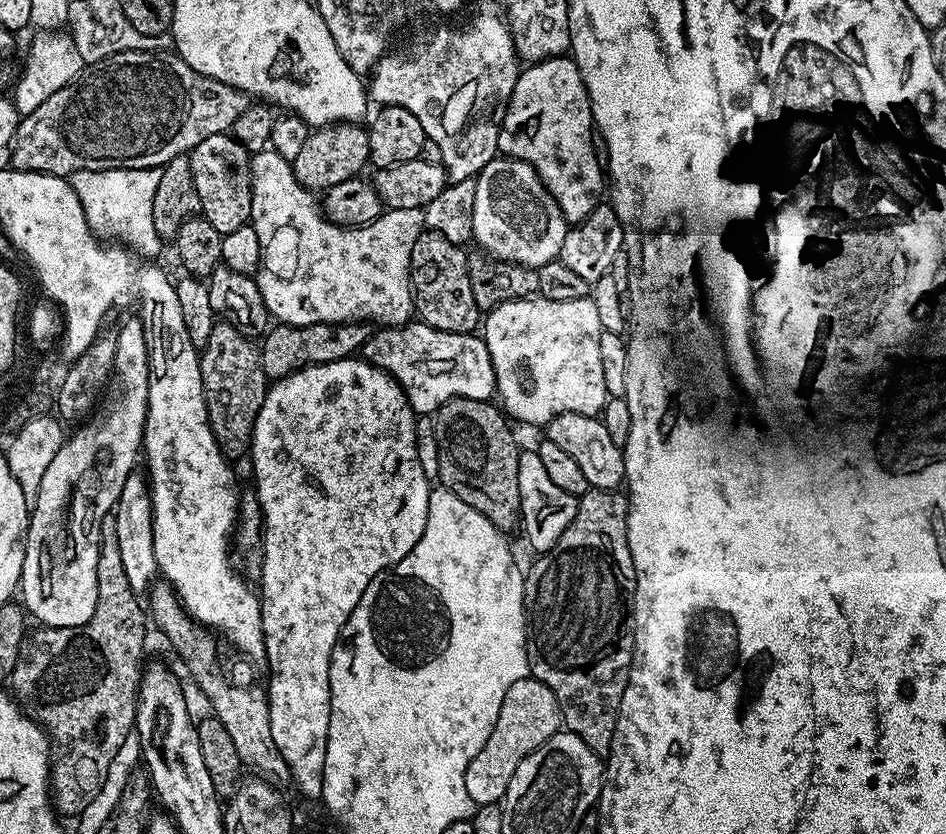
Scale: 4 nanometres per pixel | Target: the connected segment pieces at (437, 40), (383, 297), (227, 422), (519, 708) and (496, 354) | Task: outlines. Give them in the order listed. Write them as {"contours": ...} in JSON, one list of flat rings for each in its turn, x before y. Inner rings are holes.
{"contours":[[[480,12,473,18,472,24,466,25,465,28,436,28,430,31,426,36,415,42,411,54,394,54,394,52,390,52,382,56,372,71,370,79,373,79,368,82,368,93,375,103,378,102,377,105,398,105,410,110,410,114,414,114,418,118,418,122,422,123,425,137,432,142,438,142,438,150,442,150,442,164,446,169,447,179,449,181,461,180,462,178,479,176,481,170,491,160,497,159,498,134,500,133,498,113,501,111,502,105,512,96,512,91,516,85,516,77,520,75,521,71,522,68,516,55,516,47,512,41,512,31,508,28,505,17,500,14,495,16,492,12]],[[271,150,257,152,251,157,252,162,252,215,250,223,258,234,260,259,262,267,255,277,256,284,262,294,262,302,266,306,269,317,273,321,290,326,310,326,311,324,358,324,367,322,372,326,387,326,397,328,399,324,409,323,414,316,414,301,412,299,412,279,410,278,410,250,414,250,414,242,418,242,421,232,425,231,424,213,421,209,385,211,374,222,361,228,343,228,329,222,318,203,317,197,308,189,303,188,294,178,294,170,290,161,282,158,282,154]],[[217,322,214,330,210,330,208,345,199,349,198,355,210,430,225,456,235,458,235,456,242,455,243,452,245,455,252,443,252,431,254,430,254,422,258,418,258,410,262,410,262,402,270,387,270,377,262,370,260,349,249,337,238,331,233,324]],[[531,678,514,682,514,686,506,690,506,698,502,698,502,710,498,710,498,722,494,722,494,730,486,746,482,746,482,750,474,754,470,766,466,766,466,790,470,793,472,801,477,806,500,804,510,786,510,778,514,778,514,770,518,770,518,762,522,762,522,758,538,750,538,746,542,746,554,733,561,731,561,728,562,717,558,698,554,698,554,694,545,684]],[[537,294,527,300,502,302,491,309,483,317,482,335,486,350,490,350,490,362,496,375,496,396,503,411,513,421,521,420,524,424,540,426,546,426,563,412,599,417,603,413,604,403,610,398,602,378,599,354,601,331,598,306,594,306,588,296,574,298,570,302,554,302]]]}

